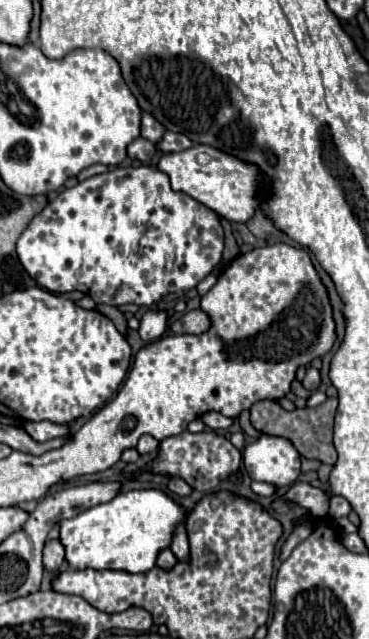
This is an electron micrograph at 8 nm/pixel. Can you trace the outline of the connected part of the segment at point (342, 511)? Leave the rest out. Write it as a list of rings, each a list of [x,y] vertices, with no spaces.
[[[332,497],[332,501],[330,501],[330,517],[340,519],[340,517],[346,517],[350,511],[352,511],[352,507],[344,497]]]

